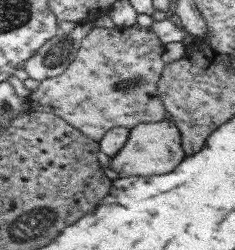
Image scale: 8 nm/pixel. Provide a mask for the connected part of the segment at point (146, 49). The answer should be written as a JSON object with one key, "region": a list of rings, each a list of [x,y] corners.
{"region":[[[92,27],[80,42],[71,63],[63,72],[39,83],[38,88],[27,97],[31,110],[35,112],[53,111],[53,115],[72,124],[89,139],[99,141],[113,127],[130,130],[138,123],[157,123],[168,118],[163,102],[157,95],[157,81],[163,71],[161,59],[164,45],[151,29]]]}

